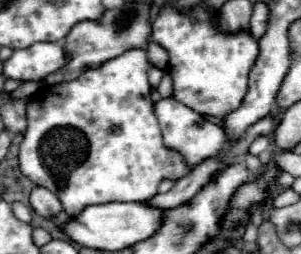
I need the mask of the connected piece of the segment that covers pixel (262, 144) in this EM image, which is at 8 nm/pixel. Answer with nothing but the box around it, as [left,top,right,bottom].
[249,136,269,156]

